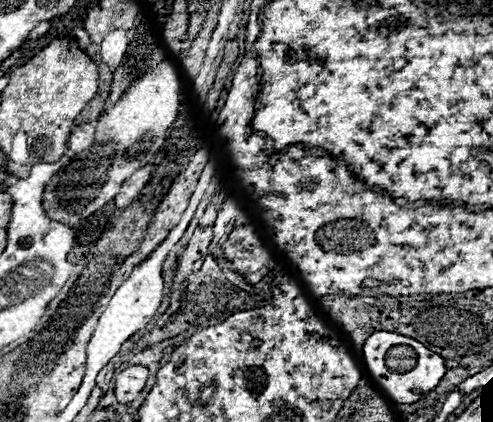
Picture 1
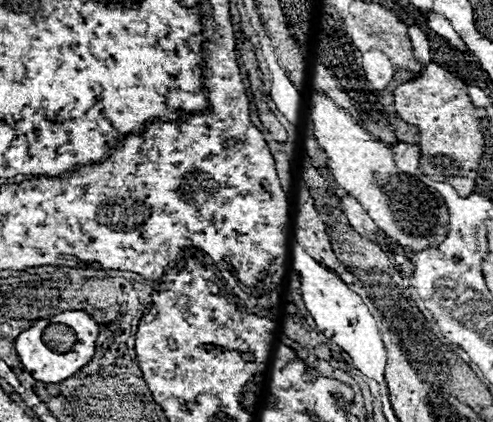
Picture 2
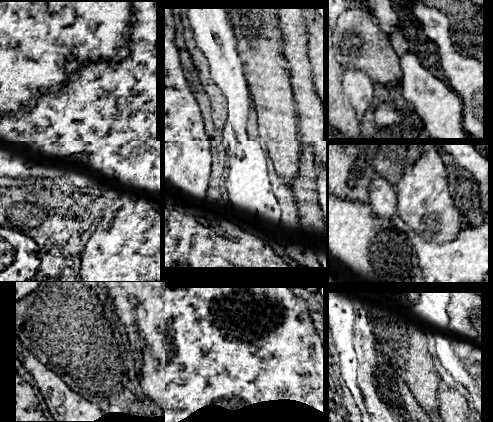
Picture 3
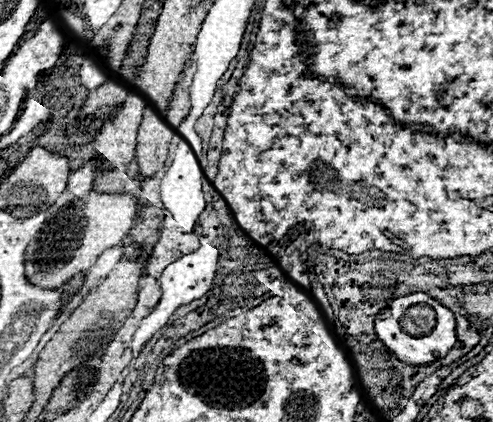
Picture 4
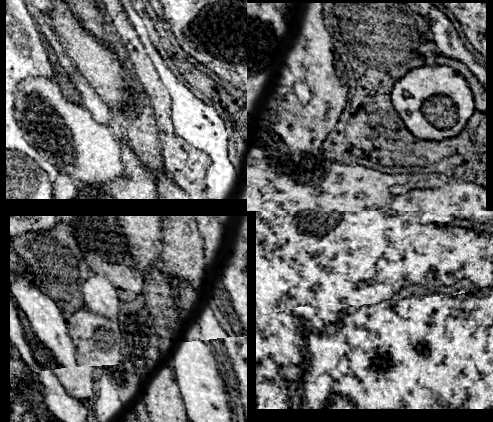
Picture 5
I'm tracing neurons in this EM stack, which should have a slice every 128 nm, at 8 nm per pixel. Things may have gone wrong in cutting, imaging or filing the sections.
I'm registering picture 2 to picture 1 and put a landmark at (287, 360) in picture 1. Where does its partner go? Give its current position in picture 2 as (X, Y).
(218, 374)

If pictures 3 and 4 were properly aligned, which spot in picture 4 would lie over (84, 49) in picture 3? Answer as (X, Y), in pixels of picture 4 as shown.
(333, 74)

